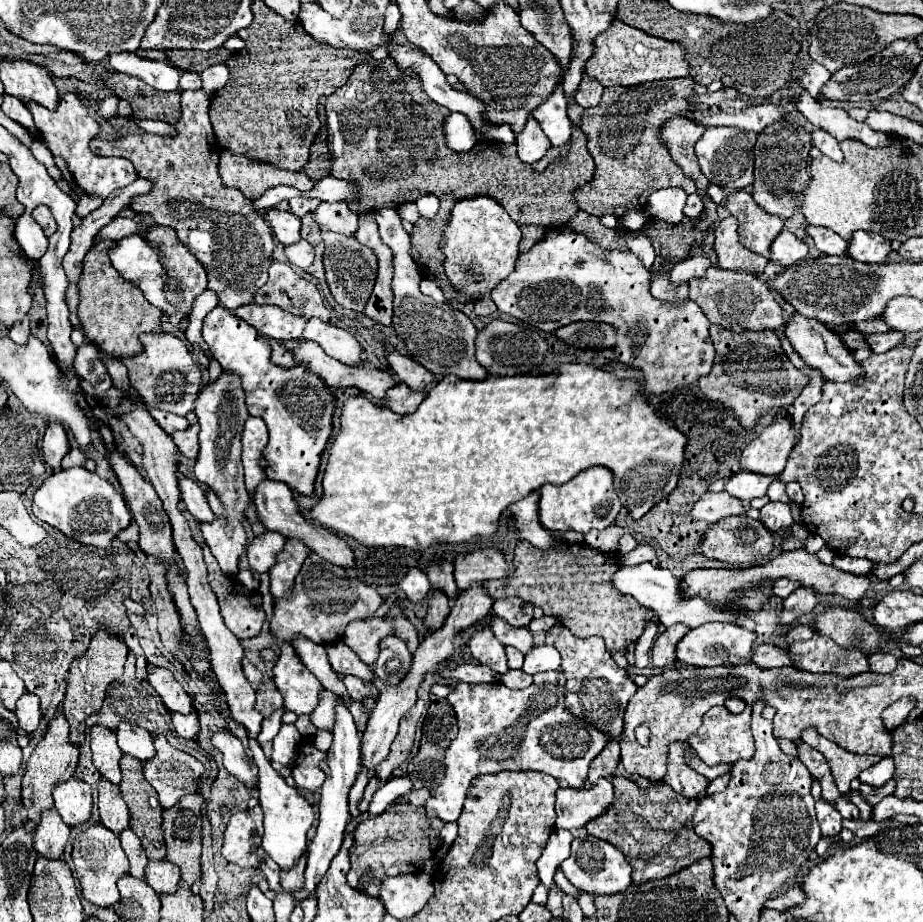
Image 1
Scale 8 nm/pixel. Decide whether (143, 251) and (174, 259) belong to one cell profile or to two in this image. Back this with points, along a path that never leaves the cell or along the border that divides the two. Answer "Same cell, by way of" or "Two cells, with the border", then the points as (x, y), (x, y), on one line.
Two cells, with the border (144, 235), (152, 245), (157, 246), (164, 261), (166, 297), (176, 307), (176, 314), (169, 316)

